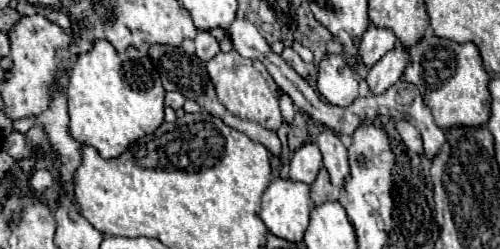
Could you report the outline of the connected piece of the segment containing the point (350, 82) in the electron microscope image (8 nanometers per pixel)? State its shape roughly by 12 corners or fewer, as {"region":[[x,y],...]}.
{"region":[[328,53],[318,91],[348,107],[358,97],[358,77],[342,55]]}

